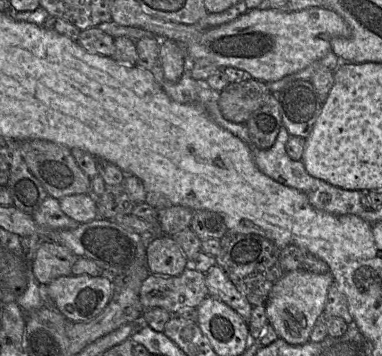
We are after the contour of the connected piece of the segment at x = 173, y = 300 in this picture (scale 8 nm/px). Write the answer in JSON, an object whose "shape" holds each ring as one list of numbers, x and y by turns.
{"shape":[[189,267,178,276,150,273,140,289,144,311,159,307,172,315,185,307,197,308,207,296,206,274]]}

